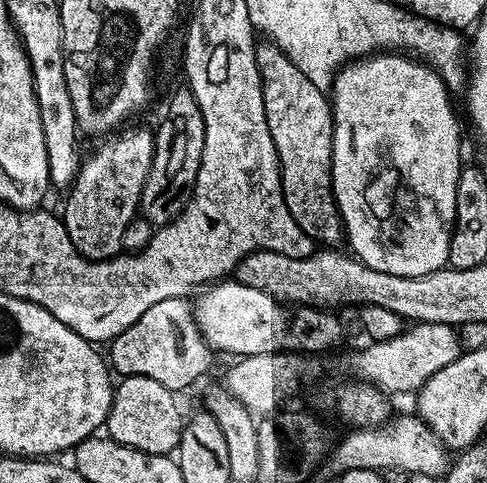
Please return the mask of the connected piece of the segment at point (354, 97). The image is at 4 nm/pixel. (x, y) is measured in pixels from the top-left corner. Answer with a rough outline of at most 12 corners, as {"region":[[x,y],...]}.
{"region":[[435,68],[335,73],[351,255],[418,278],[456,226],[460,120]]}

